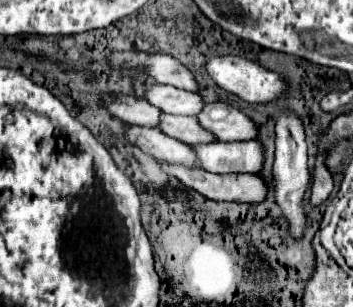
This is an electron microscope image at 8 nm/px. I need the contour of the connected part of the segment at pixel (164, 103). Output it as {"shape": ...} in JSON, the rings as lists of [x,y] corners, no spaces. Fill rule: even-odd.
{"shape":[[[149,85],[143,95],[153,107],[171,115],[197,115],[203,101],[197,93],[183,91],[171,85]]]}

